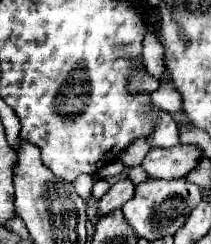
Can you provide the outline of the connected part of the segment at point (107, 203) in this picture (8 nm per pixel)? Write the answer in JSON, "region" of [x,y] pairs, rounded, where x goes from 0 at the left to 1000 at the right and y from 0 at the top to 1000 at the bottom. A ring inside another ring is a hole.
{"region":[[[588,730],[540,746],[531,770],[464,820],[464,893],[550,852],[578,852],[626,803],[635,803],[635,754],[616,738]]]}

